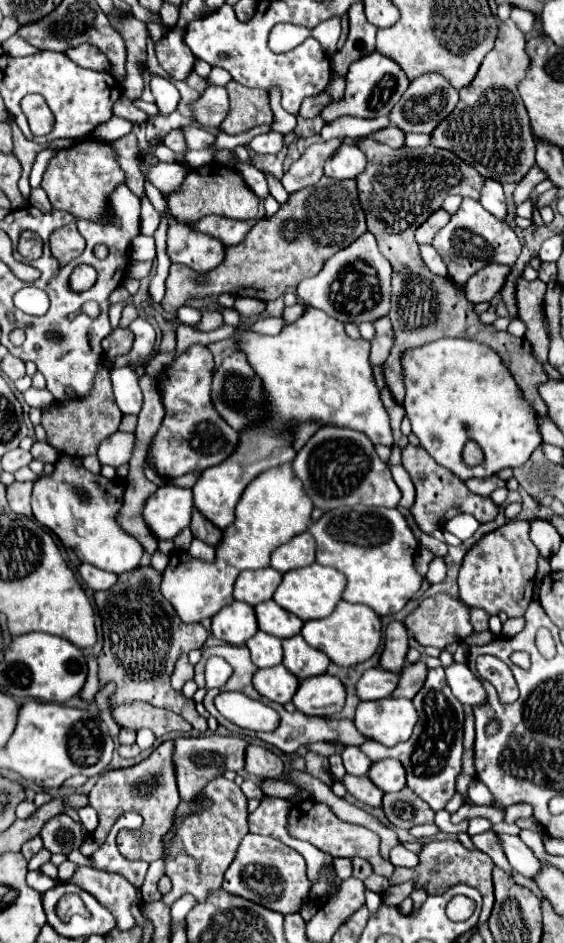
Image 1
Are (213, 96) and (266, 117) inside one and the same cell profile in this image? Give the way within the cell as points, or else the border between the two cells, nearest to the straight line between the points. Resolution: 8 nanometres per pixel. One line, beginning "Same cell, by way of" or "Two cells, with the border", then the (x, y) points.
Two cells, with the border (218, 130), (219, 126), (222, 124), (222, 121), (224, 121), (224, 119), (228, 116), (230, 110), (229, 95), (225, 87)

